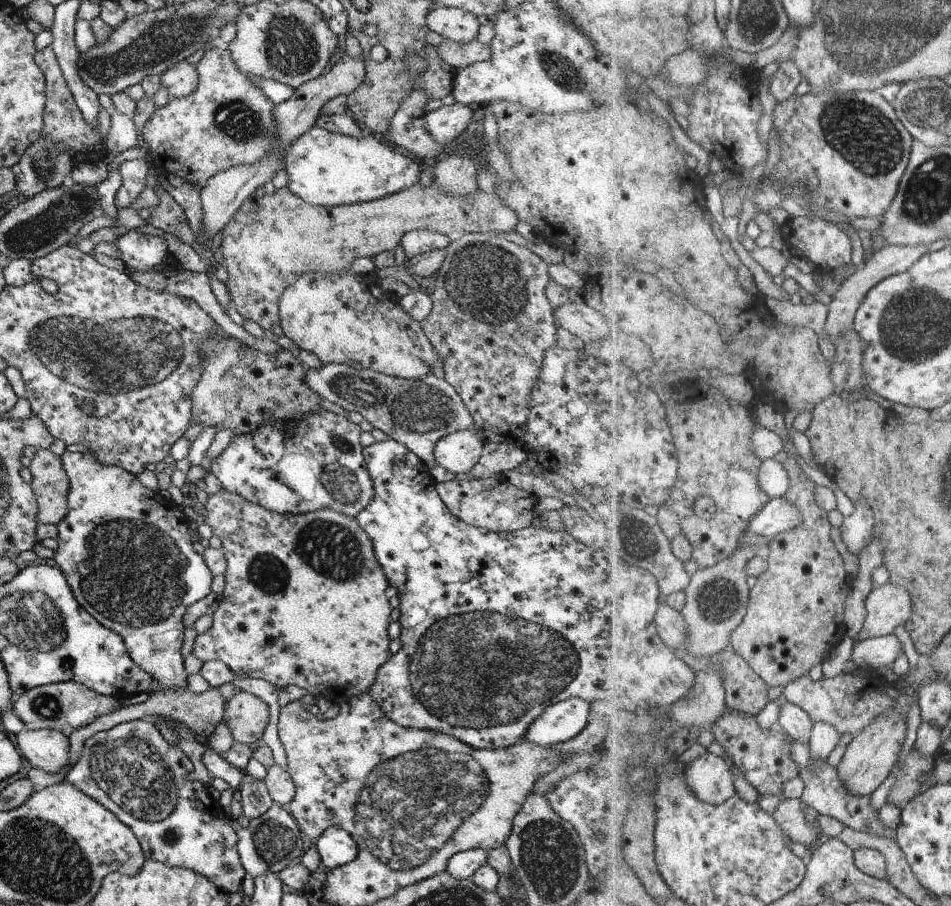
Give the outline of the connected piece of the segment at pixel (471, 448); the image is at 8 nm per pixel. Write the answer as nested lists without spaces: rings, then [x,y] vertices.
[[[457,431],[440,438],[432,448],[432,455],[447,472],[467,473],[480,457],[484,442],[477,432]]]

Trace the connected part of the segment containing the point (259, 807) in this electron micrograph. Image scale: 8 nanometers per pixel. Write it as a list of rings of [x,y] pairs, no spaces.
[[[244,772],[235,796],[242,814],[251,819],[260,817],[272,803],[264,780],[257,780]]]

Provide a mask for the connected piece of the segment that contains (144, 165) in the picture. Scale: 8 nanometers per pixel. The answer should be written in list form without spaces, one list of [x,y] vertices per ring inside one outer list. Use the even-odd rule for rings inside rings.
[[[143,158],[124,161],[118,166],[122,184],[114,196],[114,206],[117,210],[133,204],[137,194],[144,188],[149,167],[149,162]]]

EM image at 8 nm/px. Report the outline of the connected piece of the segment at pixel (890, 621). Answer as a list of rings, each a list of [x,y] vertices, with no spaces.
[[[889,582],[875,586],[863,604],[866,617],[861,628],[860,639],[874,639],[893,635],[895,628],[906,625],[912,617],[911,594],[905,587]]]

